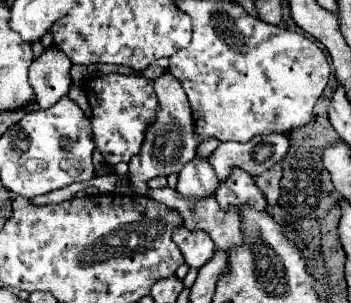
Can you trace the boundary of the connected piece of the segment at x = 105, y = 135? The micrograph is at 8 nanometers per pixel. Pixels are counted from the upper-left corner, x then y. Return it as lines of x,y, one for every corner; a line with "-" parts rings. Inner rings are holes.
107,75
99,79
89,79
85,85
87,99
93,109
91,125
93,125
93,141
97,149
101,151
105,163
117,165
121,161
129,163
133,155
139,153
145,129
153,123
155,113
157,113
157,97
153,93
153,81
141,77
141,75
-
97,85
103,85
99,89

